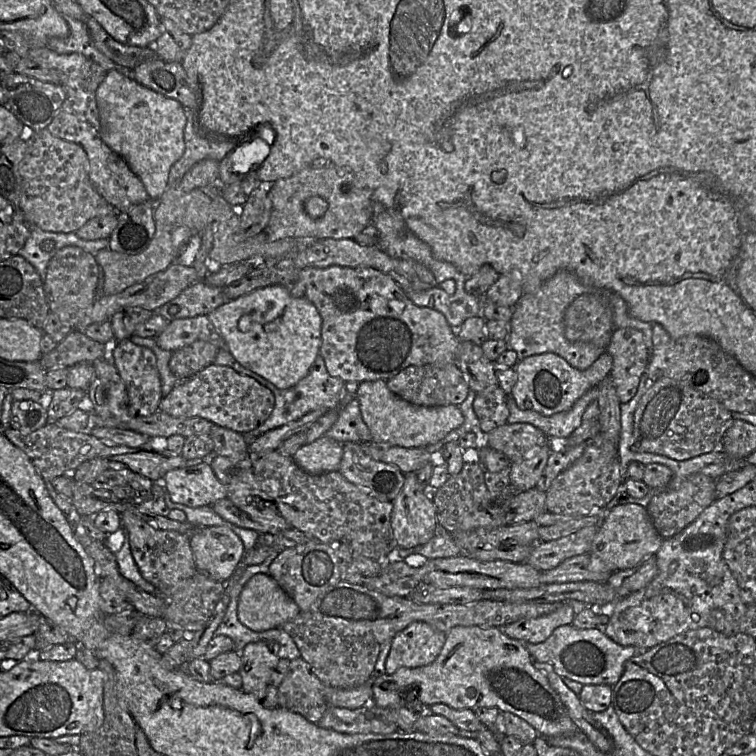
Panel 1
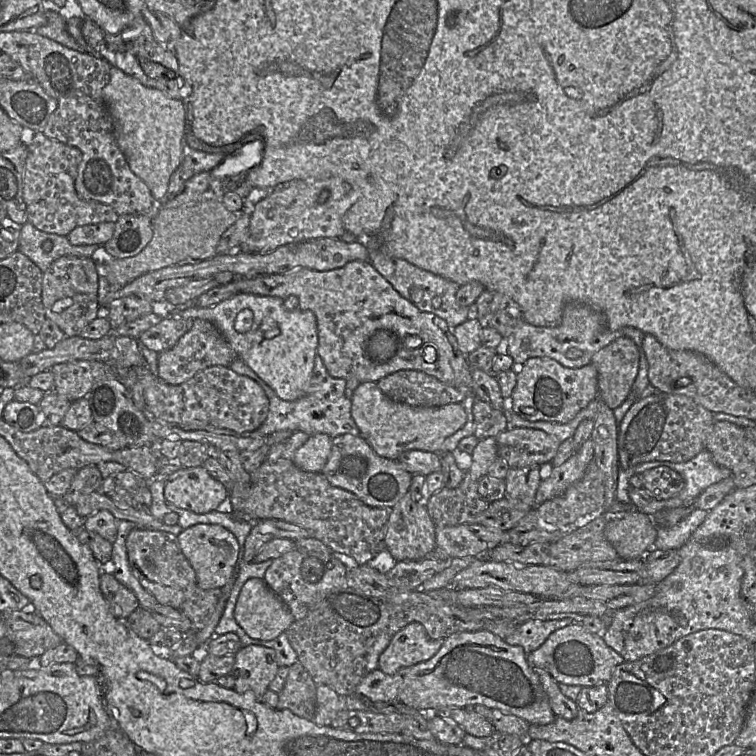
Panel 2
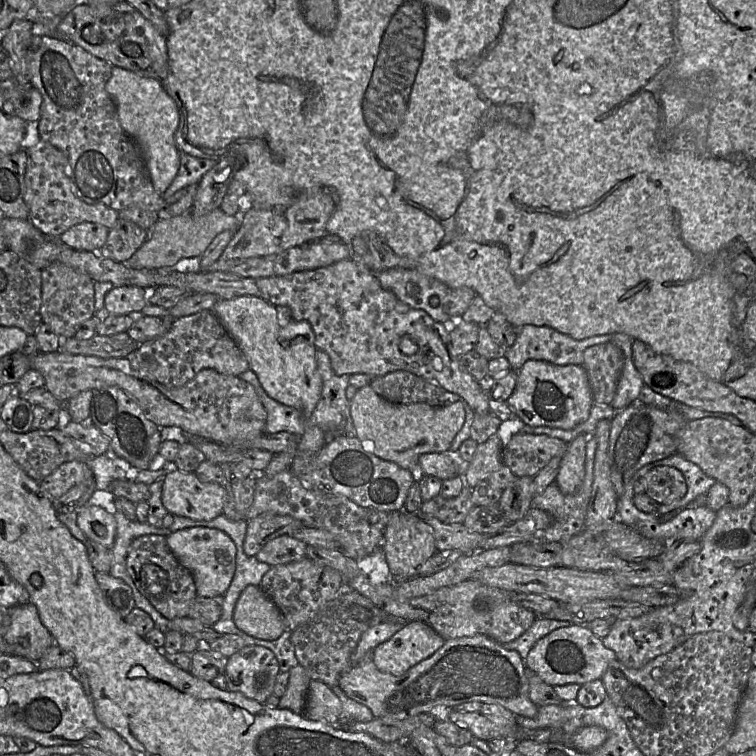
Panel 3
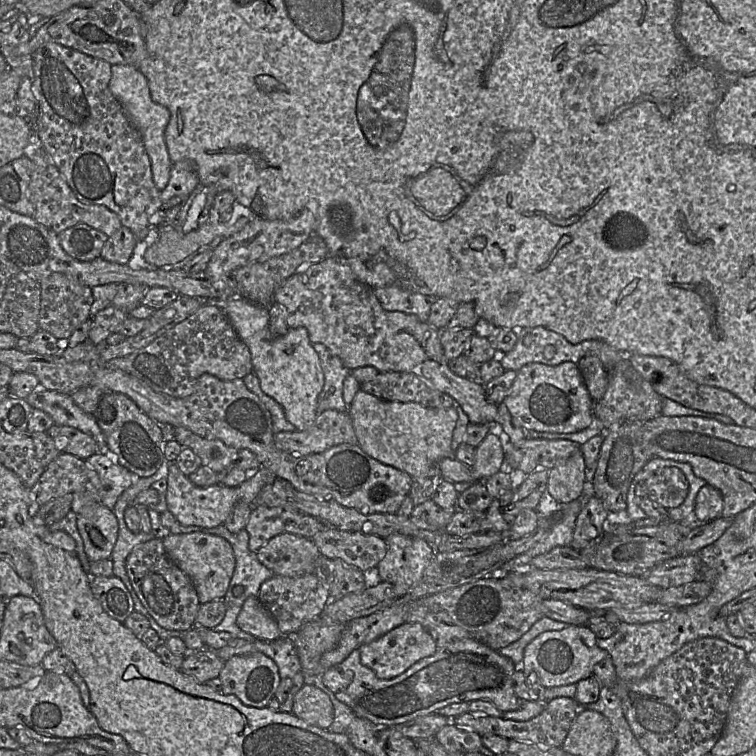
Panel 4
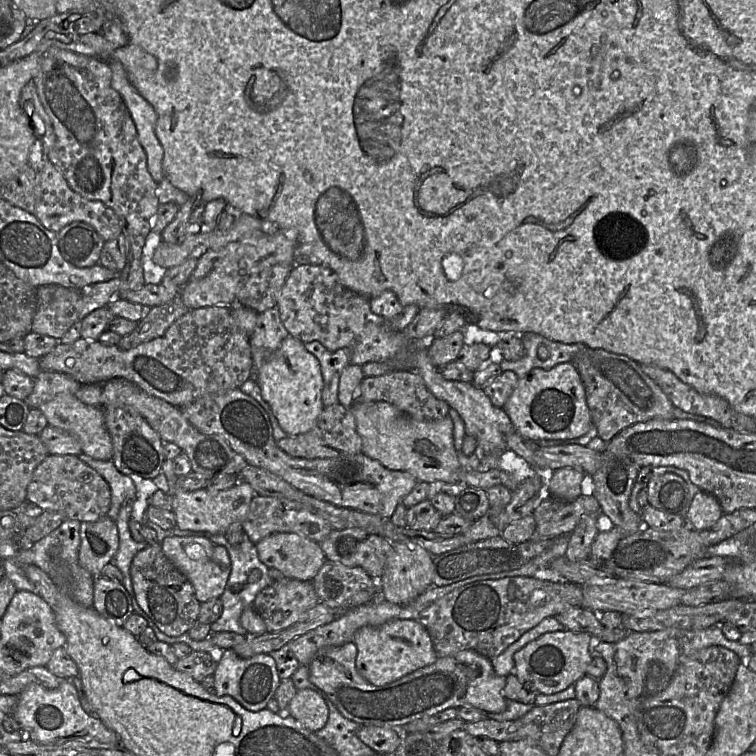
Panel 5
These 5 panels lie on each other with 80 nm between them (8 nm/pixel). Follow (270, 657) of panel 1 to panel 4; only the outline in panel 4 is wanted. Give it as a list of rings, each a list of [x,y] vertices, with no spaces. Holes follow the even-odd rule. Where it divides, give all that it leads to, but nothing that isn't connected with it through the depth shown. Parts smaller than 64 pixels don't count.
[[[259,651],[234,655],[226,660],[219,678],[222,681],[221,693],[235,695],[244,705],[255,708],[268,706],[281,681],[275,661]]]

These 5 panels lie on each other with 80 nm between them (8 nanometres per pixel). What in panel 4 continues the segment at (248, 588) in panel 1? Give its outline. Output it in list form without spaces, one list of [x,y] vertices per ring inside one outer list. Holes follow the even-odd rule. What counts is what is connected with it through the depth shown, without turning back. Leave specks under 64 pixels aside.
[[[255,596],[245,600],[236,622],[241,630],[263,641],[275,641],[282,636],[274,617]]]

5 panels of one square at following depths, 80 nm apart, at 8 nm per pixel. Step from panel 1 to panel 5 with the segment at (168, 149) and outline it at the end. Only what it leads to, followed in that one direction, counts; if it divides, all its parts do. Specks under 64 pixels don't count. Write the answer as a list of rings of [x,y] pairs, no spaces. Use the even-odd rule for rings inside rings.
[[[109,60],[112,71],[111,85],[122,97],[135,124],[141,146],[147,156],[147,168],[153,180],[159,184],[164,179],[162,160],[164,150],[155,134],[157,113],[151,104],[136,90],[128,79],[123,64]]]

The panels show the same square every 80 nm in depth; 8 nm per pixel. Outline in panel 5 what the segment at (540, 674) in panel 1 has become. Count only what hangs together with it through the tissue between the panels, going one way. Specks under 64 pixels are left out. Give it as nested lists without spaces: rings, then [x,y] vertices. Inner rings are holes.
[[[354,642],[337,647],[327,647],[311,661],[308,669],[311,683],[326,695],[345,718],[361,726],[401,728],[422,717],[434,715],[447,708],[459,708],[464,705],[492,713],[503,712],[507,707],[507,699],[503,695],[506,677],[498,676],[494,671],[491,659],[474,650],[463,650],[451,656],[437,658],[434,663],[383,686],[369,683],[357,672],[356,657],[357,646]]]

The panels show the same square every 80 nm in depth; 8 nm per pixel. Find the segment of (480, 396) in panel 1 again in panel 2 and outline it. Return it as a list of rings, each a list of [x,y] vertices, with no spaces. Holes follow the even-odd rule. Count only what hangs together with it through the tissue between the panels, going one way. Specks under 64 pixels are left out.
[[[477,399],[473,405],[474,433],[479,440],[496,437],[507,429],[507,416],[504,411],[497,410],[487,402]]]

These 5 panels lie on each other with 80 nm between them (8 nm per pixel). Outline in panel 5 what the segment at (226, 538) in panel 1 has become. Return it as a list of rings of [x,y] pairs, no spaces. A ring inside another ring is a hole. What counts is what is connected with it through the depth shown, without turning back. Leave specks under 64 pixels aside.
[[[168,536],[160,543],[167,559],[191,582],[200,603],[218,599],[223,594],[231,572],[227,549],[204,537]]]

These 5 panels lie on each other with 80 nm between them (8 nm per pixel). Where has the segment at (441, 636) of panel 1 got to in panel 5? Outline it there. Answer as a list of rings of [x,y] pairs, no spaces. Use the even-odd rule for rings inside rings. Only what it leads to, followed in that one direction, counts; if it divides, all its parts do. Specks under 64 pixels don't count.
[[[393,619],[379,626],[364,626],[356,631],[356,670],[369,683],[383,686],[434,663],[437,655],[426,628],[417,620]]]

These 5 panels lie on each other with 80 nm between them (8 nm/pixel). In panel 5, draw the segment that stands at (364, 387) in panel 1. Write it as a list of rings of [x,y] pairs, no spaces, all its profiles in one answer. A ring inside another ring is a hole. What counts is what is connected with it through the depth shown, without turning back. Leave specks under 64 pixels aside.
[[[359,402],[351,408],[356,430],[362,439],[362,453],[384,467],[411,473],[418,481],[460,483],[462,466],[453,440],[453,421],[449,415],[434,421],[418,421],[386,402]]]

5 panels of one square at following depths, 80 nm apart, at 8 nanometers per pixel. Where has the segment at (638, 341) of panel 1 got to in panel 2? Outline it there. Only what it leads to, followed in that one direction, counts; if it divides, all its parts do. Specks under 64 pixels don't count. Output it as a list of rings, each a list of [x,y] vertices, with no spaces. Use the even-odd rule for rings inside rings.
[[[627,337],[616,338],[593,355],[591,363],[598,371],[598,397],[612,410],[630,395],[639,362],[639,350]]]

